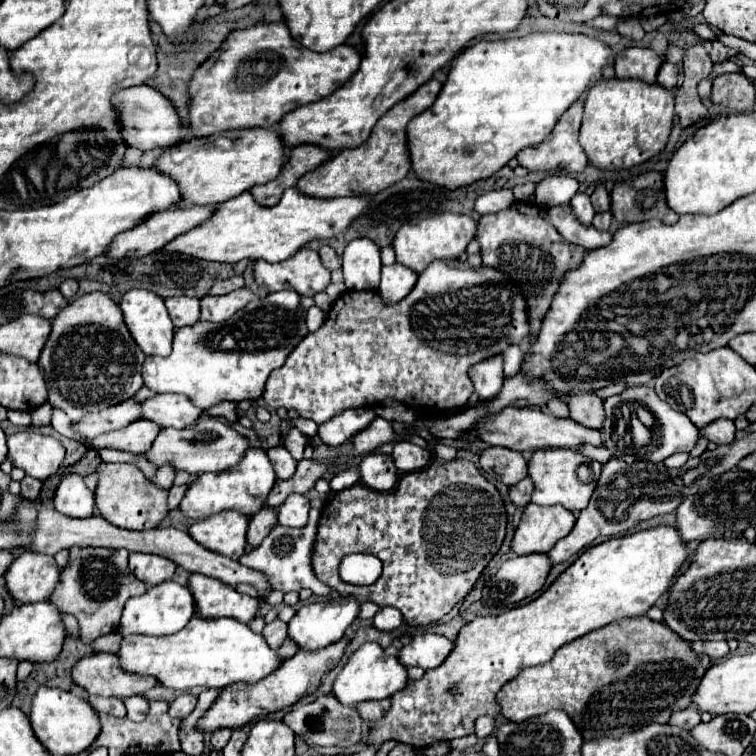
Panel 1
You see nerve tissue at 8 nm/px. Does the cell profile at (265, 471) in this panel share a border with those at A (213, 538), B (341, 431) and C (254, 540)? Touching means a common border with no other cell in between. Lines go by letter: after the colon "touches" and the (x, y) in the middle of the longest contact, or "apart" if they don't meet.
A: touches (222, 511)
B: apart
C: touches (256, 512)

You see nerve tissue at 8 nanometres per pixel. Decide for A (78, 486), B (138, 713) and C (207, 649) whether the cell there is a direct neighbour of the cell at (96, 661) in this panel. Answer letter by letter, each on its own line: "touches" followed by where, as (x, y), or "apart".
A: apart
B: touches (133, 695)
C: touches (134, 672)

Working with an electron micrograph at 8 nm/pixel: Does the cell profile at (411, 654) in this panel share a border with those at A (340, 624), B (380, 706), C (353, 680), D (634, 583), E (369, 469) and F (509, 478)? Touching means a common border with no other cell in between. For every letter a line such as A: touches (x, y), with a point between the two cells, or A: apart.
A: apart
B: apart
C: touches (400, 661)
D: touches (444, 658)
E: apart
F: apart

